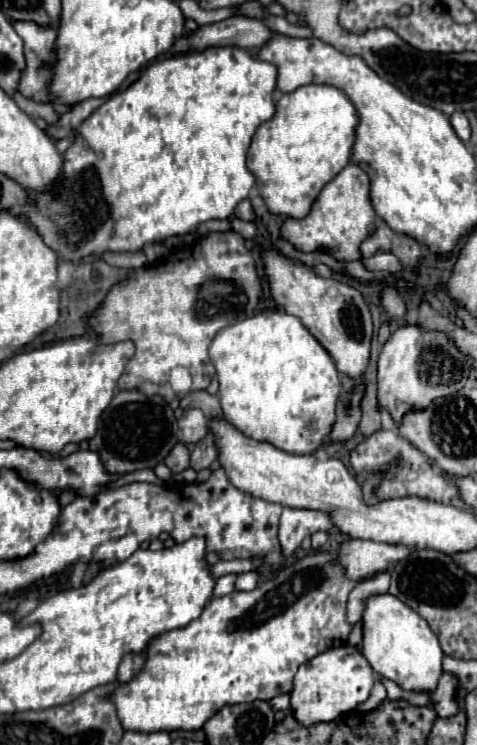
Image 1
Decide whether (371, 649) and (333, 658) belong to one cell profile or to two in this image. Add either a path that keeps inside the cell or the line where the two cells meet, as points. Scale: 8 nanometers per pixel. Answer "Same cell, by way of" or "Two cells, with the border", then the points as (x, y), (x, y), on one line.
Two cells, with the border (359, 647), (364, 659), (370, 664), (377, 677)

